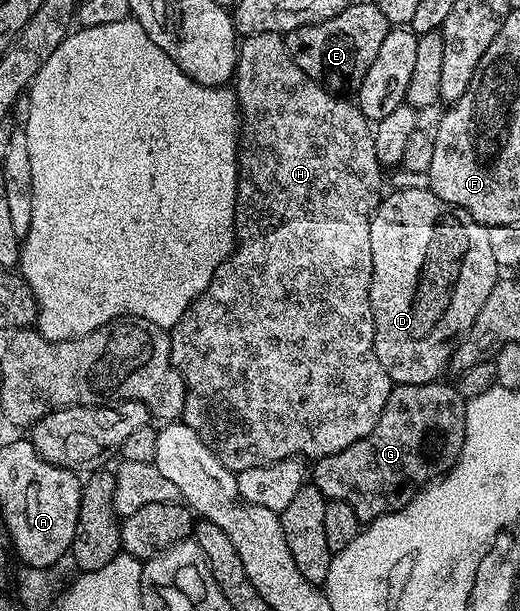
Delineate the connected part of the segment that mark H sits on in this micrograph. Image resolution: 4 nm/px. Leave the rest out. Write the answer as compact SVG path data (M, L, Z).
M249 33L239 42L234 74L234 92L236 94L236 102L240 105L240 151L238 154L240 176L236 179L236 247L233 249L232 254L220 264L218 271L214 271L214 279L208 284L202 296L185 311L182 319L178 319L178 323L170 331L170 336L172 338L172 366L180 372L186 387L183 424L190 426L200 436L202 443L206 443L206 447L210 447L212 454L227 469L237 474L246 471L250 467L262 467L275 461L284 461L288 457L301 457L304 459L312 457L311 459L319 459L326 455L334 455L338 451L350 447L350 443L358 443L358 439L362 439L366 435L370 435L370 431L374 431L374 427L386 407L386 399L390 395L394 382L390 379L390 375L386 375L386 367L382 367L382 363L378 363L378 355L374 351L374 315L370 307L370 283L372 282L370 223L372 222L372 214L375 213L382 200L382 192L380 193L380 172L382 172L382 166L378 155L374 151L373 122L364 118L359 105L345 99L343 96L328 92L317 81L310 79L310 75L306 75L306 71L302 71L302 67L298 67L298 63L294 63L294 59L288 50L288 42L279 33Z

